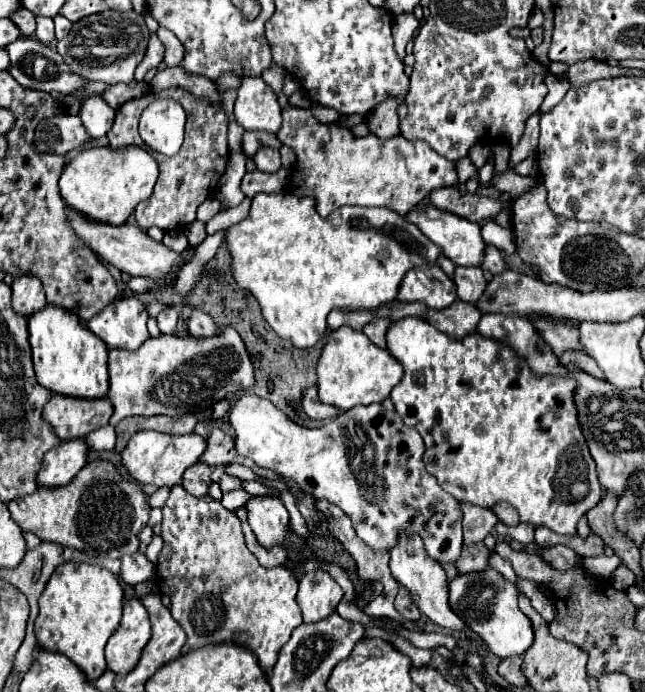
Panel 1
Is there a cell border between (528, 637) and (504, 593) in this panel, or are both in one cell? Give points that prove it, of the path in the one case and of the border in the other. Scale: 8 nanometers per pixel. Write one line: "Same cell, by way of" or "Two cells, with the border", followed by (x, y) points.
Same cell, by way of (510, 616)

